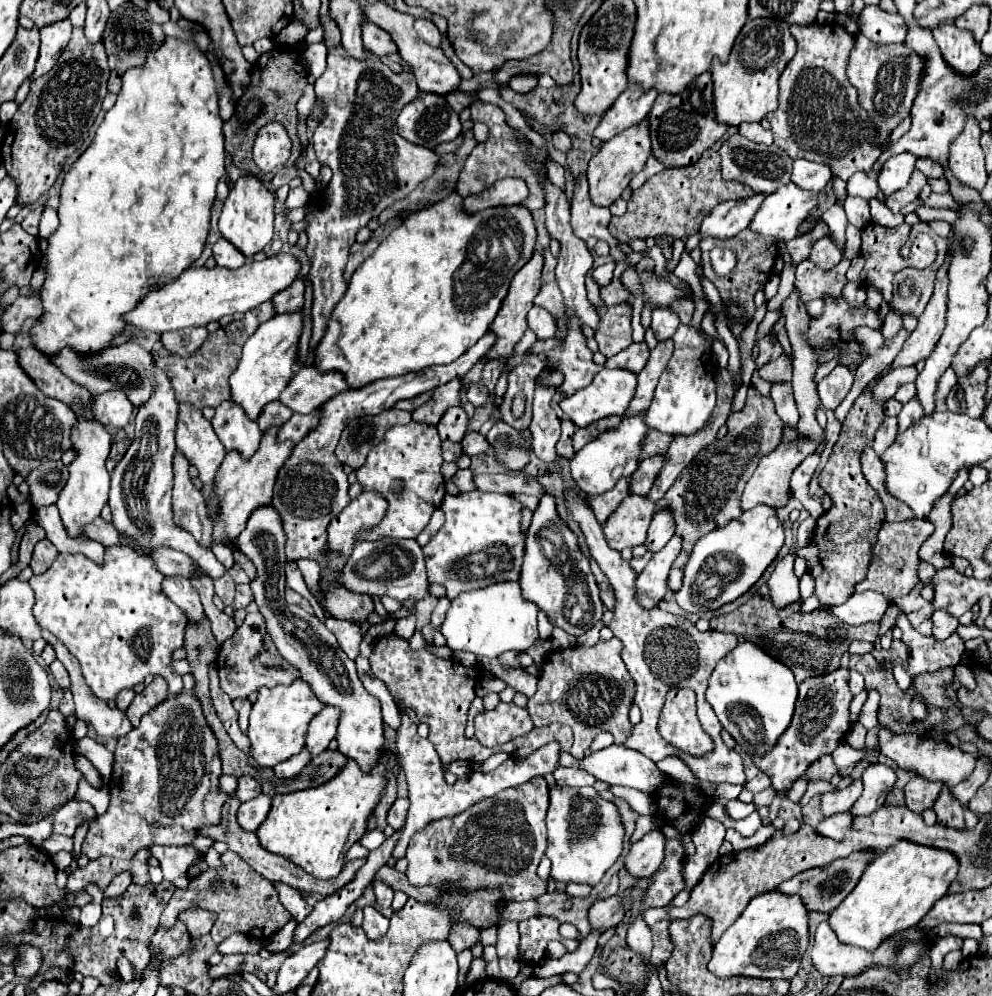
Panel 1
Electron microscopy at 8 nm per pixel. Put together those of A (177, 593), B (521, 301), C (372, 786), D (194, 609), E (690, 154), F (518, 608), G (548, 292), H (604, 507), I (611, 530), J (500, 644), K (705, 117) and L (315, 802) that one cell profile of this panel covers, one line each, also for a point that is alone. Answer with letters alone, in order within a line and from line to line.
A D
B
C L
E K
F J
G
H
I

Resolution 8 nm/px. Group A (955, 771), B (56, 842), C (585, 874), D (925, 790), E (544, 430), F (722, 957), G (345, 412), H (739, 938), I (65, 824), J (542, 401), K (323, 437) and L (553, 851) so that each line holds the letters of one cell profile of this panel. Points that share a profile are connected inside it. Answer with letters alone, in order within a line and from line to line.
A
B
C L
D
E J
F H
G K
I

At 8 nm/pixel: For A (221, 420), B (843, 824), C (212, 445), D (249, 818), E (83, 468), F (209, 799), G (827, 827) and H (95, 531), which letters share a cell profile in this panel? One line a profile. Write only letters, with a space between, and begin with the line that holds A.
A
B G
C
D
E
F
H

